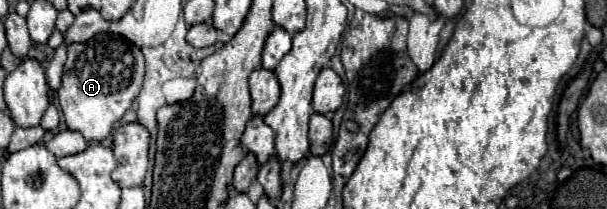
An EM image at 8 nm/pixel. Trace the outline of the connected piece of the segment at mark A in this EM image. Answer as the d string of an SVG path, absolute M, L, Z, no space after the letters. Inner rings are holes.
M99 33L91 37L85 45L73 43L67 53L65 71L57 97L67 127L71 131L83 133L87 141L103 141L113 131L115 123L123 117L123 113L131 107L133 99L139 95L143 87L145 79L143 53L131 43L121 43L117 37L121 35ZM113 39L119 43L119 47L115 49L113 45L109 45L109 41Z

